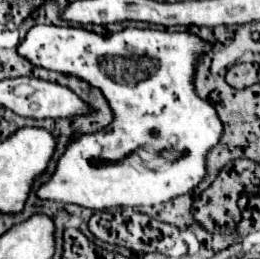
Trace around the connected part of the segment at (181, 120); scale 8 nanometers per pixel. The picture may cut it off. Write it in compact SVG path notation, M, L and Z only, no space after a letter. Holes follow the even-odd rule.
M36 25L28 31L26 39L18 45L18 53L32 61L34 65L40 65L50 71L58 71L64 75L78 77L86 81L88 85L102 91L104 99L108 101L112 109L112 123L106 125L102 131L96 133L84 133L74 135L62 153L62 157L56 163L56 171L52 173L50 181L38 187L36 195L38 199L46 201L58 201L58 203L76 203L80 207L88 207L94 211L104 211L108 207L142 207L142 205L154 205L164 203L172 197L190 193L204 177L206 165L204 157L208 149L212 149L220 135L222 135L222 123L216 115L216 109L202 101L192 85L194 77L194 63L200 53L206 53L212 43L202 41L198 35L190 33L164 33L154 29L122 29L112 35L100 35L82 27L56 27L56 25ZM138 147L146 147L152 151L164 151L164 149L176 149L182 151L178 161L168 163L160 169L118 169L122 161Z

